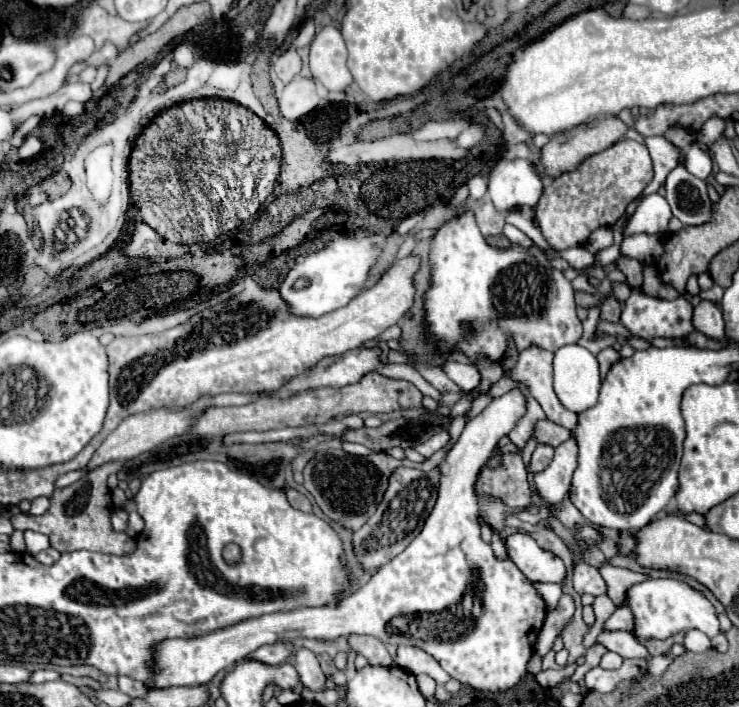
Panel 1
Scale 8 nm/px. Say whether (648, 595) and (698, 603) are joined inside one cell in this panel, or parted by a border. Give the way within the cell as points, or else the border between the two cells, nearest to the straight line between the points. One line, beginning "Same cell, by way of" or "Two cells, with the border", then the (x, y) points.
Same cell, by way of (647, 590)

